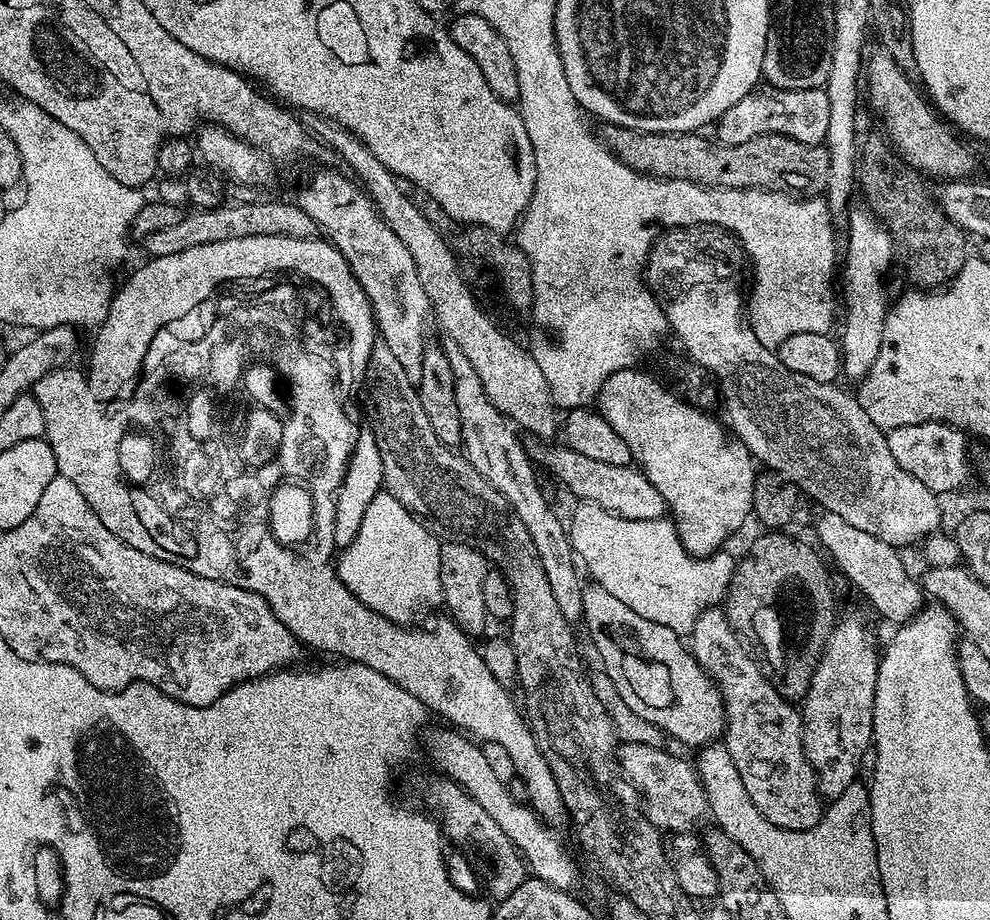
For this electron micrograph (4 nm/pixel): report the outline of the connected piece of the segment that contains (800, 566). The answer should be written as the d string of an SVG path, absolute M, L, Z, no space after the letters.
M768 530L748 548L748 553L740 560L740 565L732 568L732 580L722 600L722 607L728 622L745 641L756 643L755 655L764 669L768 681L776 687L779 696L785 698L803 697L808 691L812 675L820 662L820 655L834 627L832 616L832 588L824 573L821 553L815 547L803 544L792 536L784 536L783 531Z

